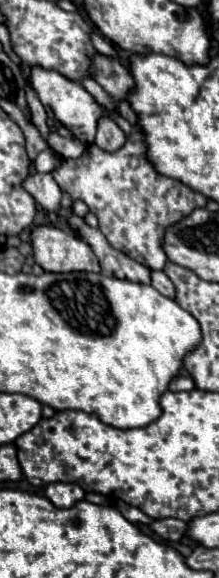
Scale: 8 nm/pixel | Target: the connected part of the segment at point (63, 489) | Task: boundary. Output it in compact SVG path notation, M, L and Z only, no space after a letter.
M50 483L44 493L56 507L72 507L76 501L84 499L84 491L76 483Z

